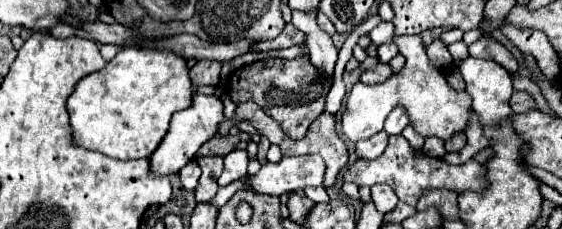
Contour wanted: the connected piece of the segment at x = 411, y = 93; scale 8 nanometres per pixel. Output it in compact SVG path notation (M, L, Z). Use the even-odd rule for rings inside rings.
M381 21L375 29L369 33L372 42L376 45L386 43L394 43L399 47L399 53L407 59L403 71L399 75L391 75L385 83L381 85L363 85L363 83L355 83L347 103L345 103L345 111L341 115L341 129L343 135L357 143L363 139L373 137L375 133L379 133L383 129L383 123L387 119L387 115L391 113L391 109L395 105L403 105L411 117L411 125L423 135L423 137L441 137L441 139L449 139L453 137L457 131L465 129L467 117L469 117L469 109L471 109L471 99L465 91L453 91L449 87L449 83L445 81L443 71L433 69L429 65L429 57L425 53L425 47L421 43L419 35L403 35L397 37L393 33L393 23L391 21Z

